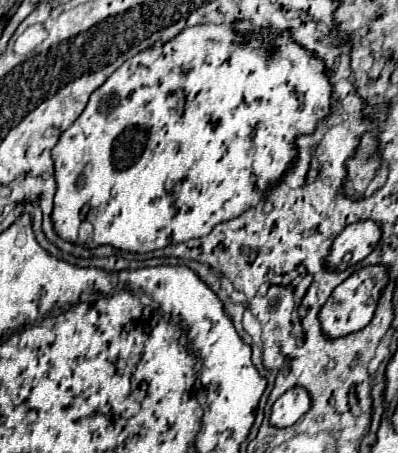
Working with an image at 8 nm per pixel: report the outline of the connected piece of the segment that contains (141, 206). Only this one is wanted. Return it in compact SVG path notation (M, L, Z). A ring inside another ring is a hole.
M209 23L189 27L181 35L177 35L177 39L165 45L157 43L149 51L127 59L97 91L93 91L81 117L61 135L59 143L53 149L57 179L53 223L57 235L69 243L77 243L77 231L83 221L83 207L89 205L87 219L93 225L93 241L85 247L95 249L101 245L111 245L115 249L131 253L149 253L173 243L185 243L189 239L205 237L217 223L241 215L245 207L253 207L253 203L257 203L257 199L265 195L269 183L277 183L277 179L281 179L281 175L285 173L285 167L289 167L289 159L293 159L293 135L301 135L301 131L313 131L313 127L317 127L317 119L321 119L321 115L329 115L329 95L333 91L333 87L329 87L325 67L321 67L321 59L307 53L287 35L277 39L277 45L279 51L269 51L267 47L245 47L245 43L237 43L237 35L233 35L229 23Z

